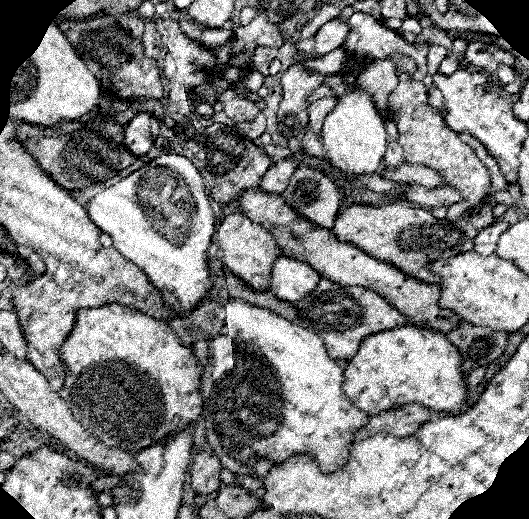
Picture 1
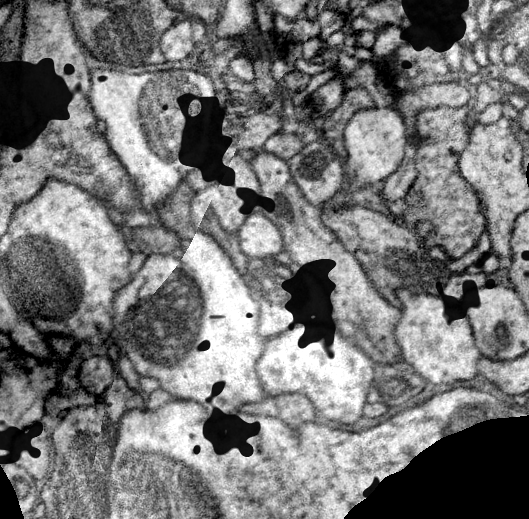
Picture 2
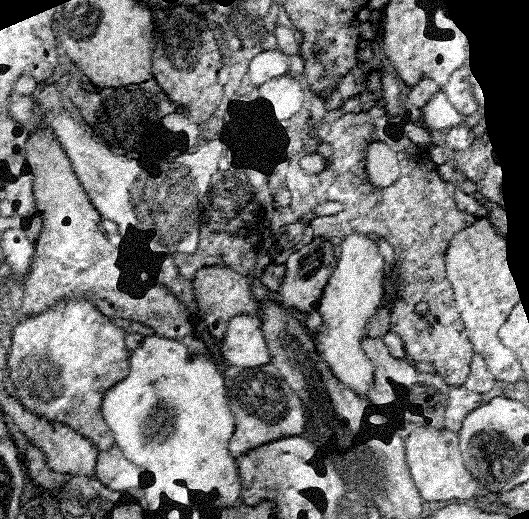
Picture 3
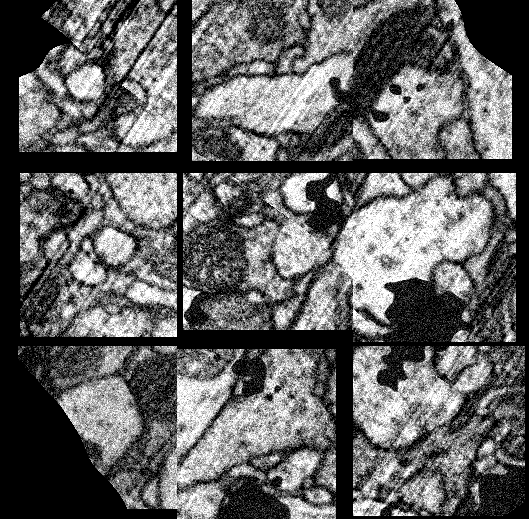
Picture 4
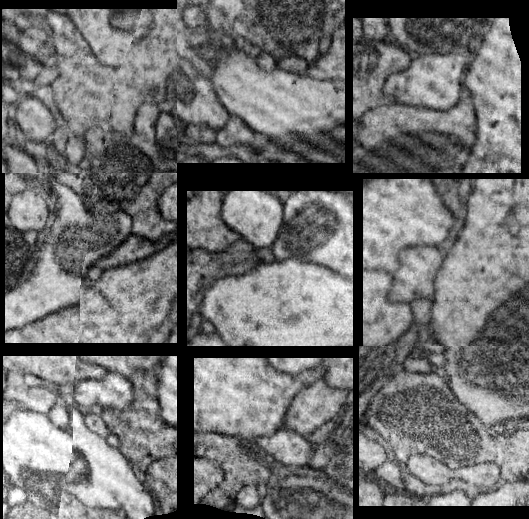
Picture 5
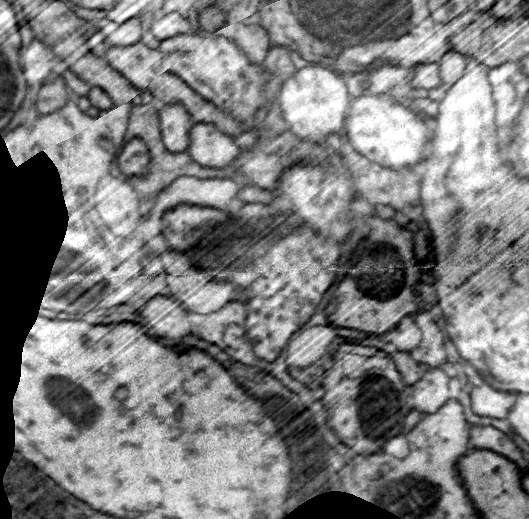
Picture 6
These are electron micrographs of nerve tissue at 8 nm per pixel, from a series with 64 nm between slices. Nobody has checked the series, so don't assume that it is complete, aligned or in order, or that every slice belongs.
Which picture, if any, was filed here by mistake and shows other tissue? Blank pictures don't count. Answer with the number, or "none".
6

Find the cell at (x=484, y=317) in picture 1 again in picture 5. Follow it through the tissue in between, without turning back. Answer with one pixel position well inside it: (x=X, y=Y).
(x=432, y=81)

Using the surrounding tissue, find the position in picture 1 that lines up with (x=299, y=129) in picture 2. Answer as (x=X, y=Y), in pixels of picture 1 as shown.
(x=280, y=161)

